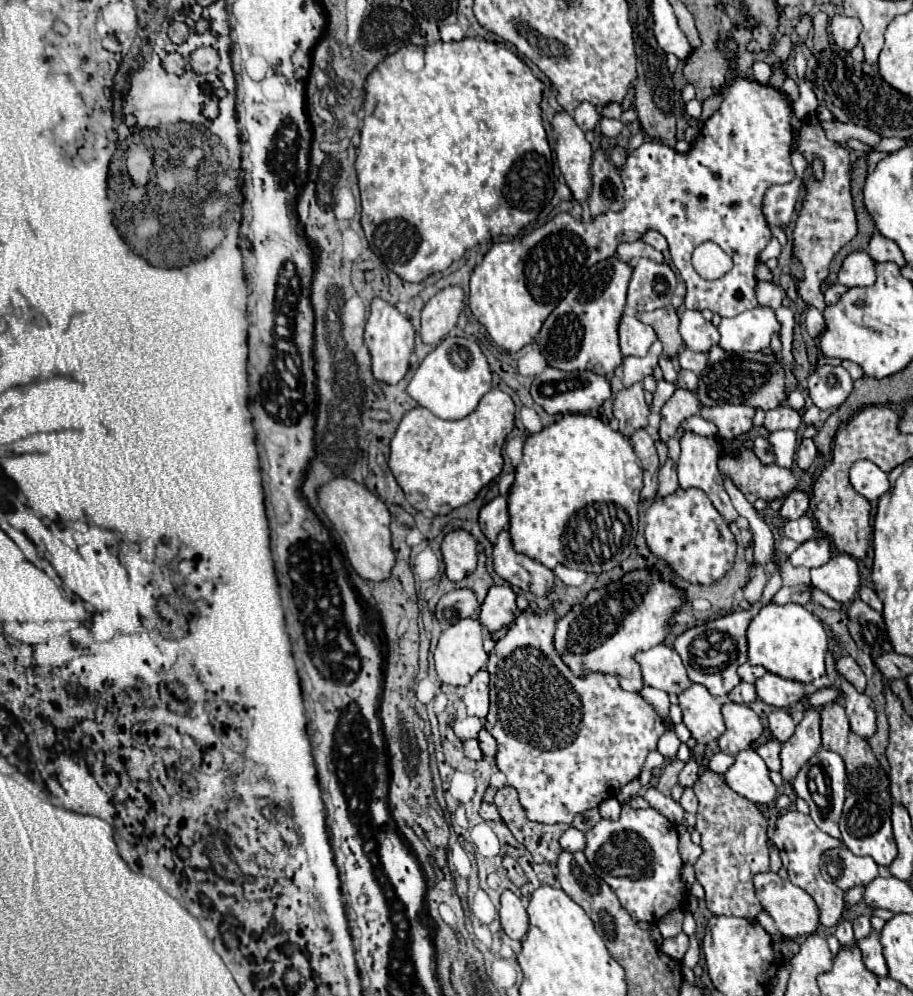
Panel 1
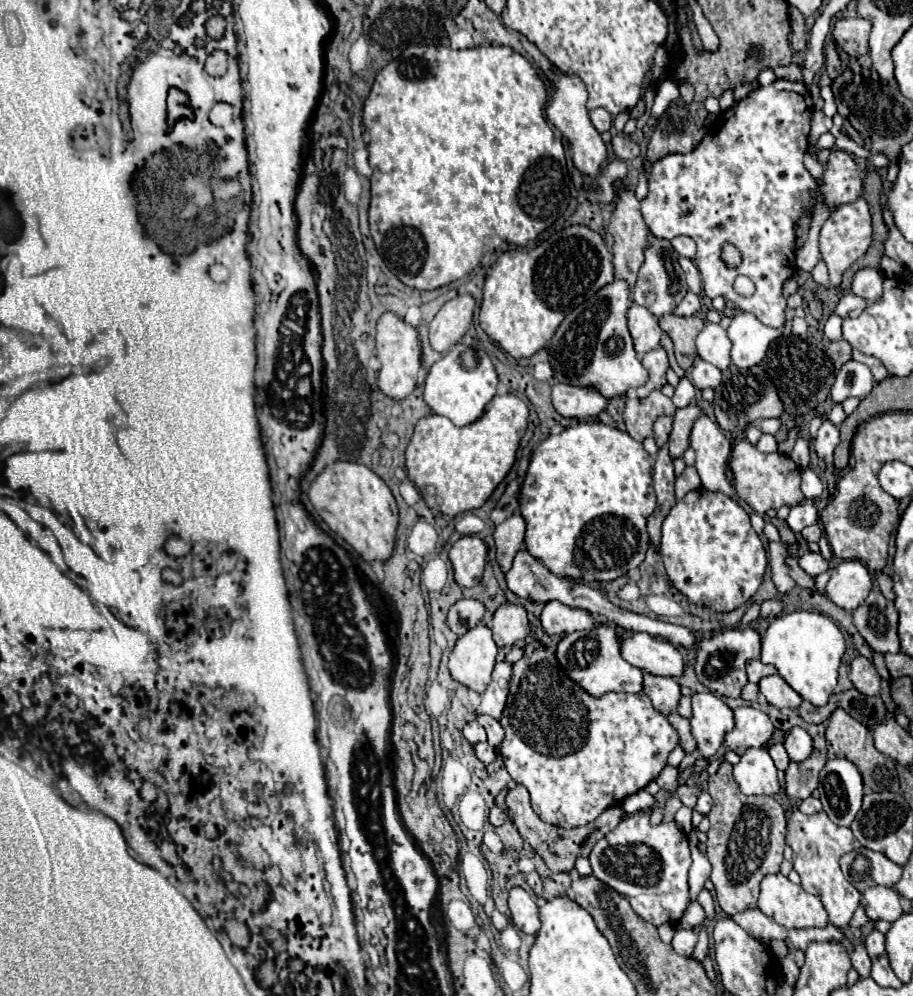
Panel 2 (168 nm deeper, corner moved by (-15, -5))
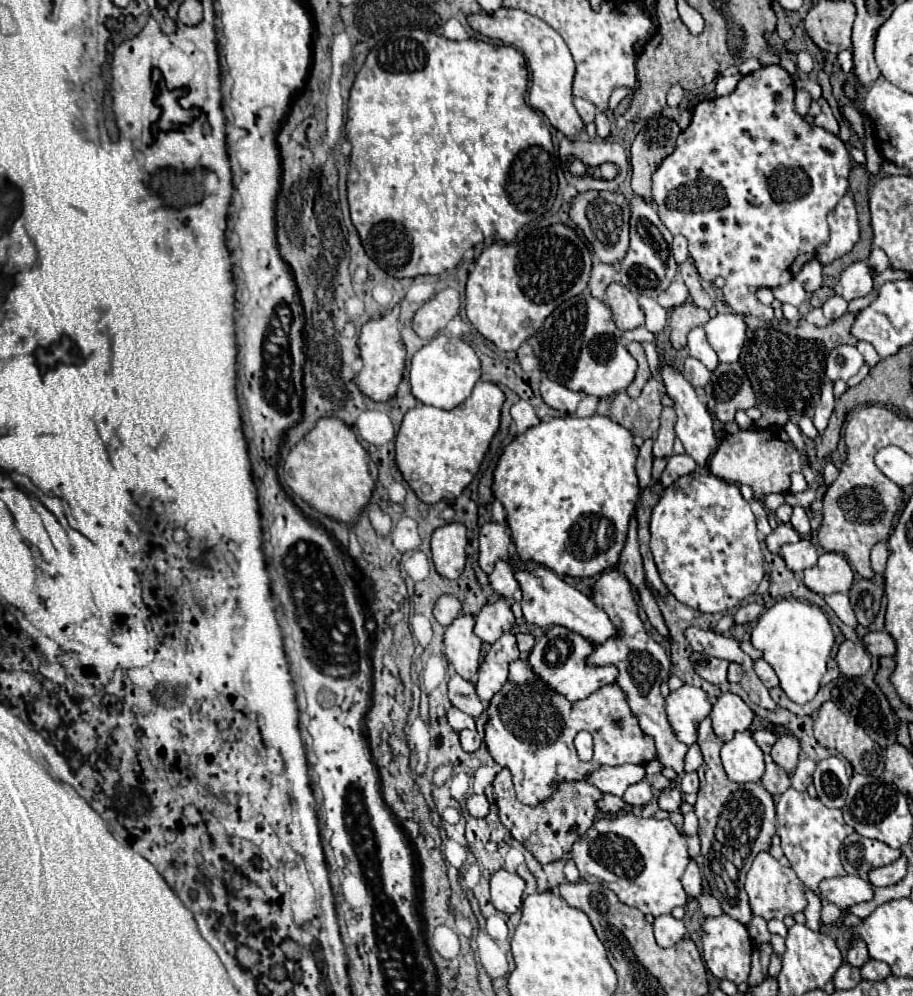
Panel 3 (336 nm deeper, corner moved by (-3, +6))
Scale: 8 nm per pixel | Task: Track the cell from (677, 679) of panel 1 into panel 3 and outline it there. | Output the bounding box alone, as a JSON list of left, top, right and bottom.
[510,558,618,642]

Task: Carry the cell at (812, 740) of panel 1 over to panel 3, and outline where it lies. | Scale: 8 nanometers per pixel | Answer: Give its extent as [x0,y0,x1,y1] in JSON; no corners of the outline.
[760,760,790,796]

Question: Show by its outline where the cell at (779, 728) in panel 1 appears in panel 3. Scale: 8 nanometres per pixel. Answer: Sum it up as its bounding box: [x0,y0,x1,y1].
[770,736,800,774]

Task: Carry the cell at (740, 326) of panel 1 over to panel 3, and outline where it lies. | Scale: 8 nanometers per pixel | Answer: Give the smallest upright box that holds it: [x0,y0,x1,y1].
[704,312,746,364]

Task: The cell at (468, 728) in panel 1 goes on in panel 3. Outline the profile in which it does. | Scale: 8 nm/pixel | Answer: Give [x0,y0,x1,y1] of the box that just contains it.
[448,706,476,732]

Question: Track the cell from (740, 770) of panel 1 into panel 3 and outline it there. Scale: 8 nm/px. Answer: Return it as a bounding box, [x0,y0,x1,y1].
[722,732,764,782]

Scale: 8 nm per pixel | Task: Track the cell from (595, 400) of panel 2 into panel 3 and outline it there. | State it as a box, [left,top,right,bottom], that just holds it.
[540,378,584,414]

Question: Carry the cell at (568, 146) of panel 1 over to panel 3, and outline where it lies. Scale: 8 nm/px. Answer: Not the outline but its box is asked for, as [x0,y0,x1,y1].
[466,8,584,138]

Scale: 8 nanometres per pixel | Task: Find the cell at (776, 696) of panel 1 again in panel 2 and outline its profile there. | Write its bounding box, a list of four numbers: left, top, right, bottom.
[760,675,802,709]

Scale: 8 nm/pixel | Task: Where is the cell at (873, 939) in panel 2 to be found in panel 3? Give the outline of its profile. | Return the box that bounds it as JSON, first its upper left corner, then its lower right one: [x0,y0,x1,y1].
[846,942,868,968]

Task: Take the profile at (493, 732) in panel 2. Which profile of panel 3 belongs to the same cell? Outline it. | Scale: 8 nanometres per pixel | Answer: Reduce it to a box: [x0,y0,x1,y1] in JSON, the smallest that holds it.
[448,674,482,716]

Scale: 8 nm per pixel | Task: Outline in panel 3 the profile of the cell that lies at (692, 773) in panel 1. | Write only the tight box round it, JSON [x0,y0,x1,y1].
[658,788,682,814]

